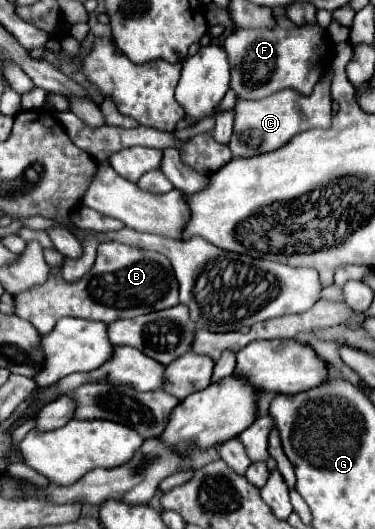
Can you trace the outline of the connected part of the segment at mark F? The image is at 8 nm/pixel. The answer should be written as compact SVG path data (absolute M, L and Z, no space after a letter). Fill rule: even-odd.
M277 16L273 28L235 28L225 38L223 48L231 64L231 90L239 98L247 98L247 100L259 100L283 88L293 88L305 96L311 94L313 86L319 82L319 78L327 68L325 58L329 56L329 42L325 38L325 30L319 24L297 26L287 16Z

